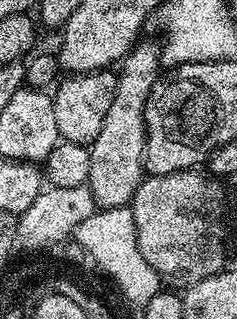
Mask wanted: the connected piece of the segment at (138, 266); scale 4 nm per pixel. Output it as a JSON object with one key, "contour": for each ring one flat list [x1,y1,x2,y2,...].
{"contour":[[129,205,95,209,88,220,80,220,72,238,77,244,86,243,87,249,102,262,102,266,106,266,106,270,110,270,118,278,130,298,135,298,138,302,152,300,152,296,163,289,164,283,158,277,156,268,152,268,152,264,148,264,148,260,144,258,144,252,140,252,140,244,136,240,136,224,132,220]]}

